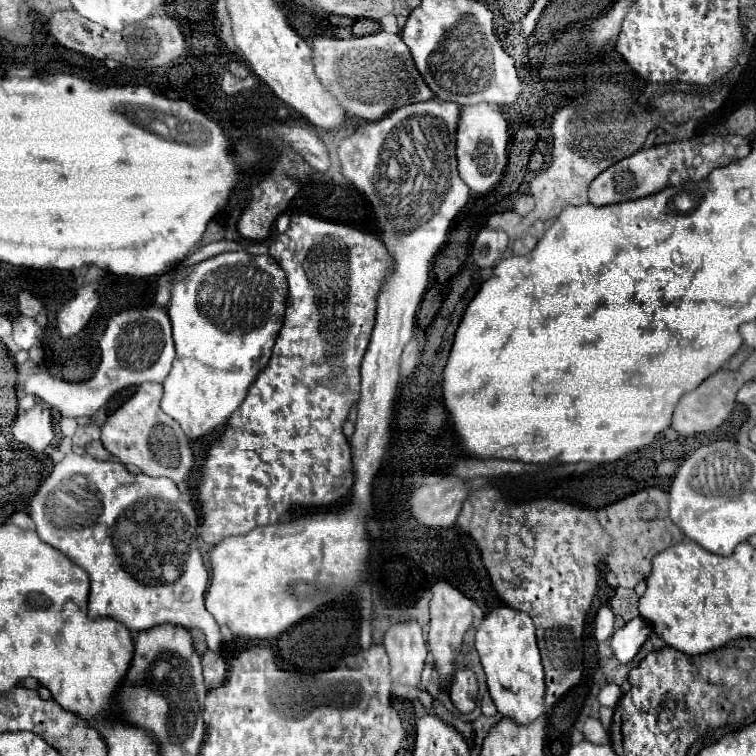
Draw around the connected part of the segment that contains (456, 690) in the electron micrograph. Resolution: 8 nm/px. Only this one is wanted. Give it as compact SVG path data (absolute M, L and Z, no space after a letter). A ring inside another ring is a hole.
M455 670L453 682L449 688L449 698L461 714L473 712L477 690L479 690L477 678L471 670Z

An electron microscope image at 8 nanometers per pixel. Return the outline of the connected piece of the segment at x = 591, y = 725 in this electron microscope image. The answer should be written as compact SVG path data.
M587 718L585 720L583 736L585 736L585 740L589 740L593 744L609 744L609 734L597 718Z

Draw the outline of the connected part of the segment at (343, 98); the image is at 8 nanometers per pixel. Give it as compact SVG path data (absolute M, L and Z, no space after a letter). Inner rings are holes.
M377 32L371 36L337 40L337 38L315 38L313 42L313 64L315 74L333 90L339 98L341 106L353 116L359 116L367 122L381 120L385 114L413 104L413 102L427 102L435 100L435 92L425 84L423 76L415 68L411 52L407 44L401 40L399 34ZM381 66L389 66L389 74Z

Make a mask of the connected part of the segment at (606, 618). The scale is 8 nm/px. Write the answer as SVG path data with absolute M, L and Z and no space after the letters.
M603 606L595 618L595 640L597 642L605 642L611 638L613 634L613 622L615 622L615 616L611 612L609 606Z

